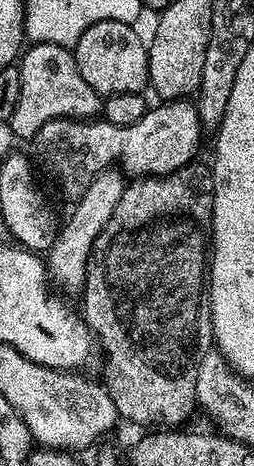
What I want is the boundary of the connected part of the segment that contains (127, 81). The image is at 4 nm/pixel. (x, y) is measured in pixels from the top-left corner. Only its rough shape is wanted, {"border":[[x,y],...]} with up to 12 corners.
{"border":[[100,21],[72,46],[97,93],[149,85],[149,50],[136,28]]}

